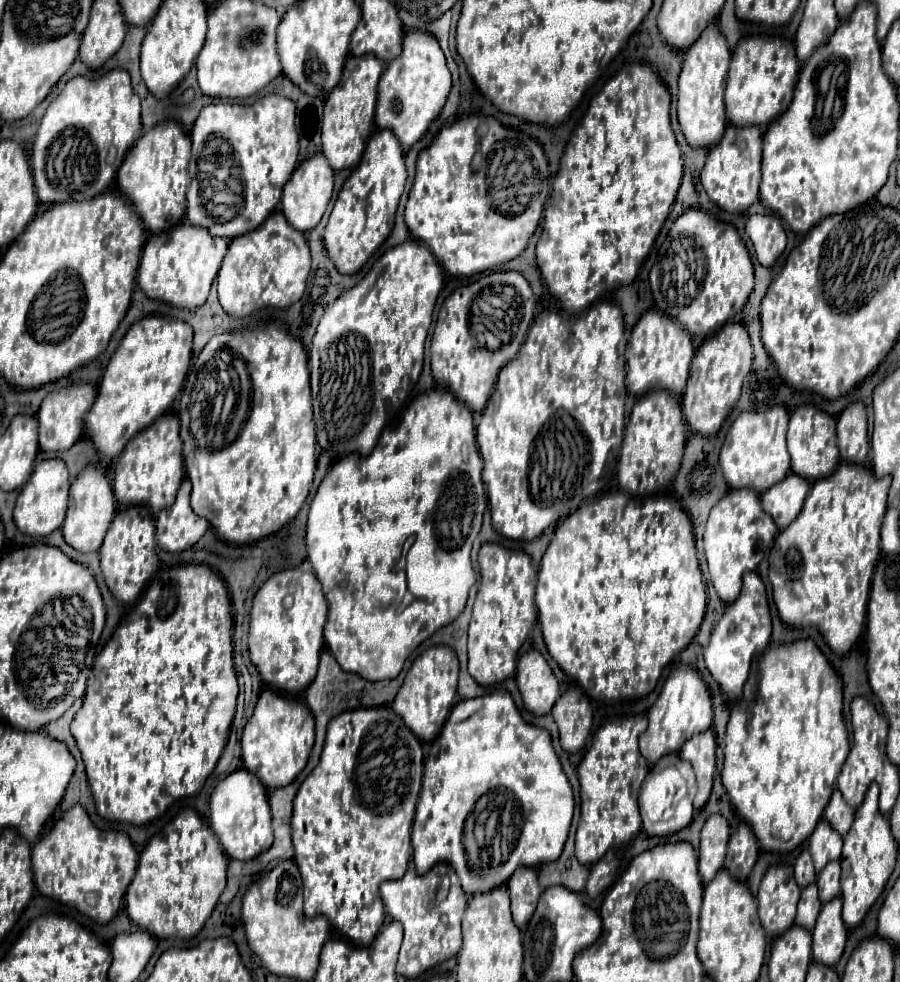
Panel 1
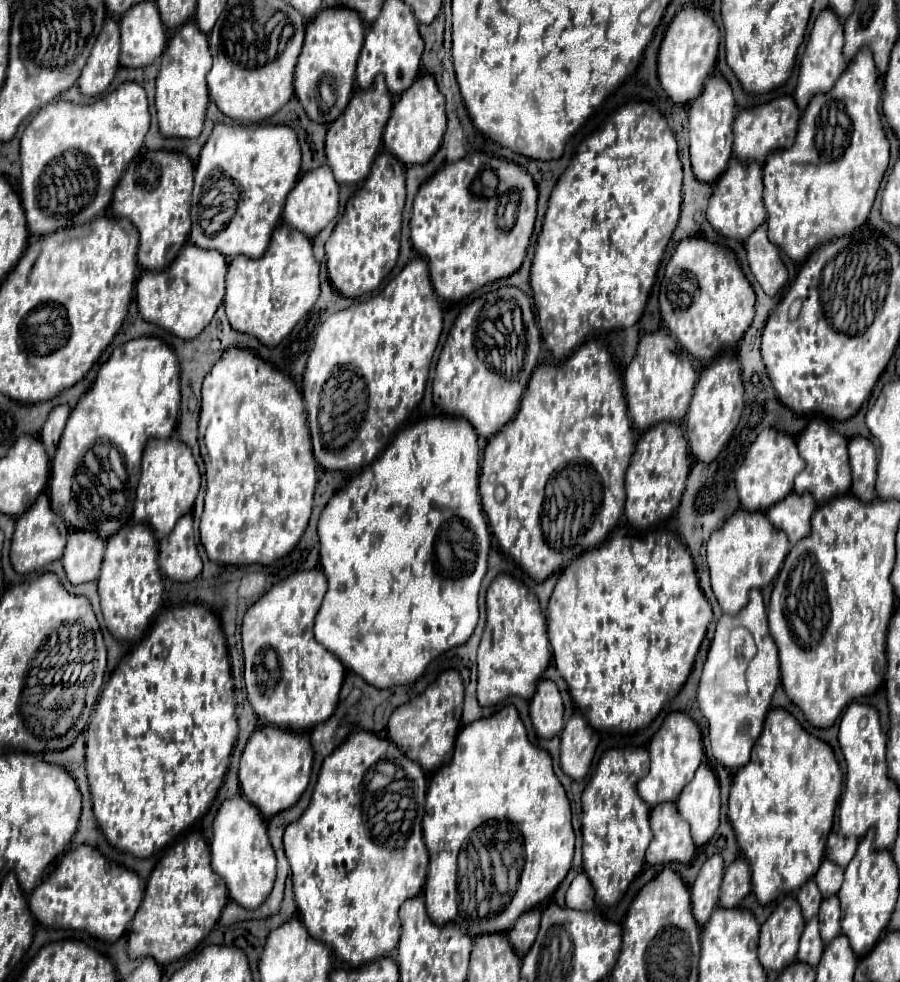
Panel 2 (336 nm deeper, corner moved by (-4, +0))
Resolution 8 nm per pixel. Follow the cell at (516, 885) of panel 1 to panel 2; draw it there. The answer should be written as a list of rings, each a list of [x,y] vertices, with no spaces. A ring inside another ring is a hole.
[[[532,909],[532,911],[524,913],[516,921],[516,925],[508,931],[508,941],[520,957],[524,957],[530,951],[530,947],[534,945],[534,939],[538,935],[538,927],[540,927],[540,911]]]

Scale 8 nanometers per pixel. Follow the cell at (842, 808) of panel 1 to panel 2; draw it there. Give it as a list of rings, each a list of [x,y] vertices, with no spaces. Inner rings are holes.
[[[830,833],[828,843],[826,843],[826,853],[828,853],[826,859],[830,859],[832,863],[836,863],[844,869],[848,865],[848,861],[852,861],[856,847],[858,847],[856,837],[842,837],[840,833]]]

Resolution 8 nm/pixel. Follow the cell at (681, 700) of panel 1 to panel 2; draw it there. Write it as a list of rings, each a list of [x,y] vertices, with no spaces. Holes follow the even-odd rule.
[[[670,713],[658,733],[652,737],[648,751],[650,773],[638,783],[638,795],[648,807],[656,807],[658,803],[666,801],[676,801],[680,791],[692,781],[698,765],[704,761],[704,747],[698,725],[686,713]]]

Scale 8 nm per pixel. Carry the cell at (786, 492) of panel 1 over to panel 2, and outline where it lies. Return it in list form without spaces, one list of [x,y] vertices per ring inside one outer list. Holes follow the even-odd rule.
[[[790,493],[784,501],[772,505],[772,509],[766,511],[766,517],[778,531],[788,535],[790,545],[796,545],[800,539],[810,535],[810,519],[814,509],[816,501],[812,501],[808,493],[804,497]]]

